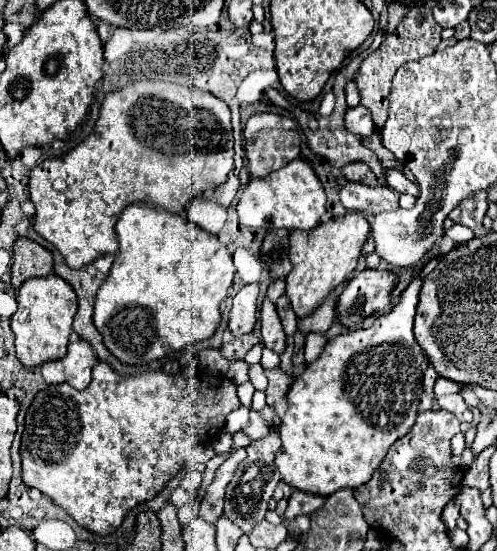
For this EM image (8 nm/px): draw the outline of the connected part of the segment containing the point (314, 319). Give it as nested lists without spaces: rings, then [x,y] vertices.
[[[344,285],[332,289],[330,295],[322,301],[322,305],[310,317],[304,317],[298,321],[298,329],[302,333],[312,333],[312,331],[324,333],[324,331],[328,331],[334,317],[336,317],[336,301],[338,301],[338,295],[342,289],[344,289]]]

